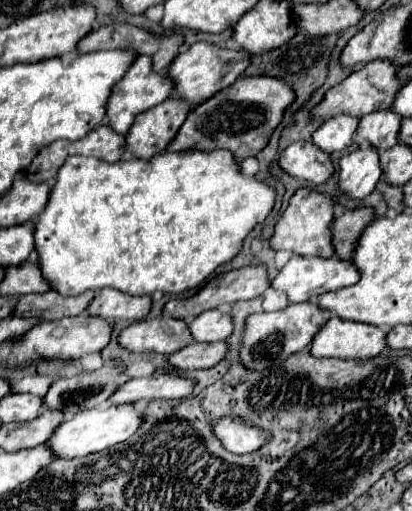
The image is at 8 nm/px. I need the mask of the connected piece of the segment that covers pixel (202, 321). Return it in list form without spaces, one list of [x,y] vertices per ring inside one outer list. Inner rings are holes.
[[[219,309],[213,311],[203,311],[197,315],[189,325],[191,337],[195,343],[213,343],[213,341],[225,341],[231,331],[233,323],[227,313],[221,313]]]

